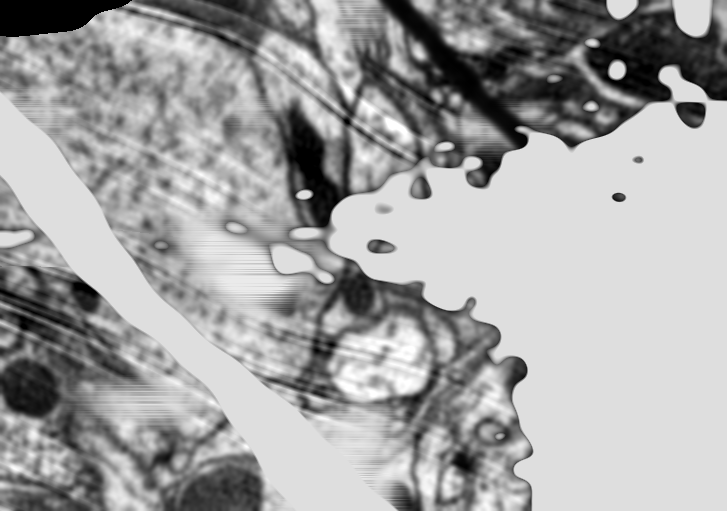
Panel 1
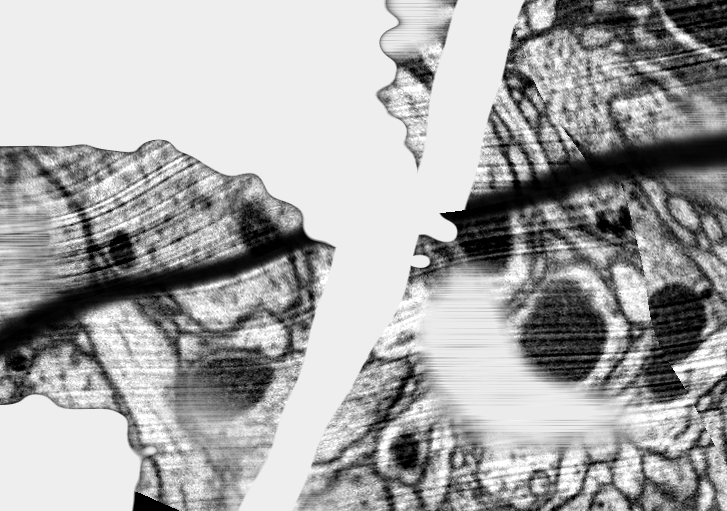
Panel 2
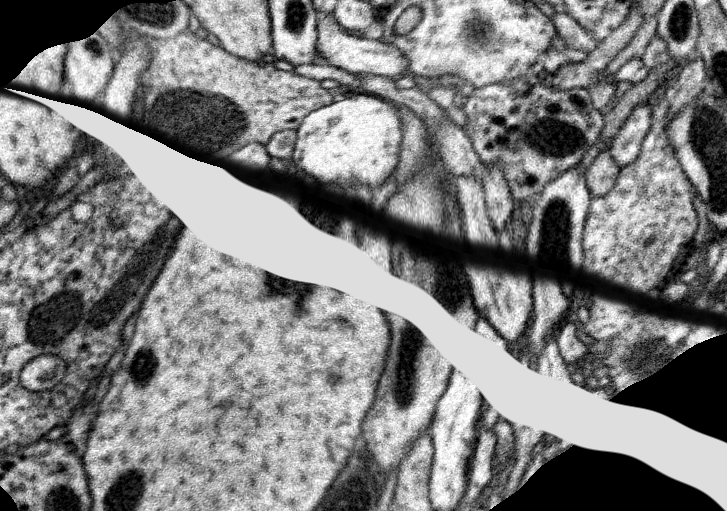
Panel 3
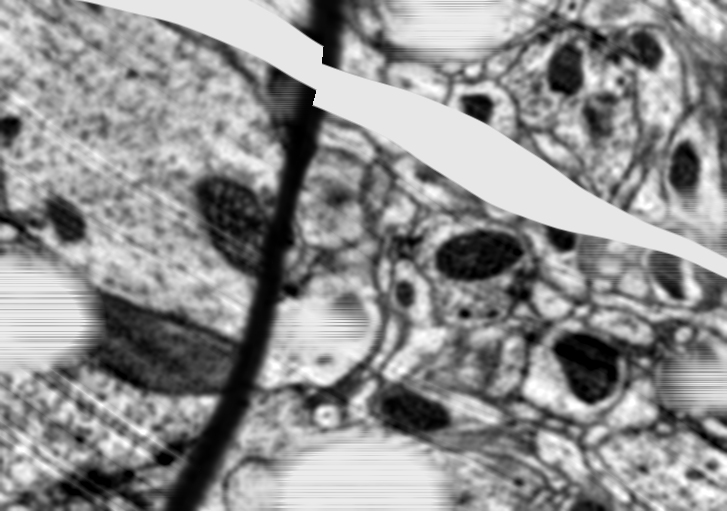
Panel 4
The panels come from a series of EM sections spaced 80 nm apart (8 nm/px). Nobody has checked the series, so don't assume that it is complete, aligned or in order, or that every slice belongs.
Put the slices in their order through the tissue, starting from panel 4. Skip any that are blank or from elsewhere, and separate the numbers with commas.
4, 3, 1, 2

